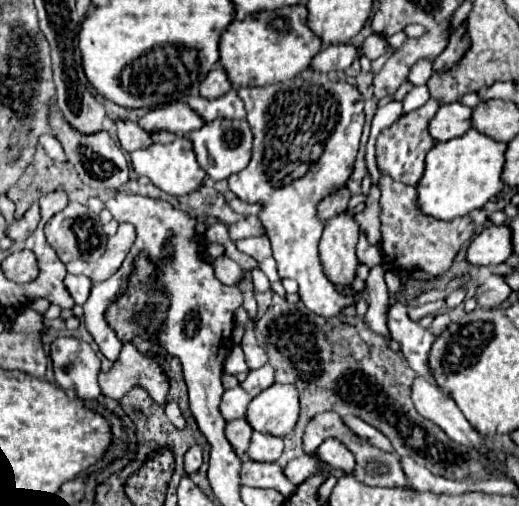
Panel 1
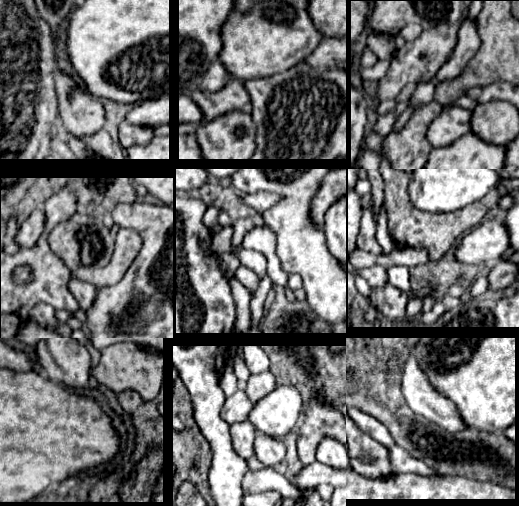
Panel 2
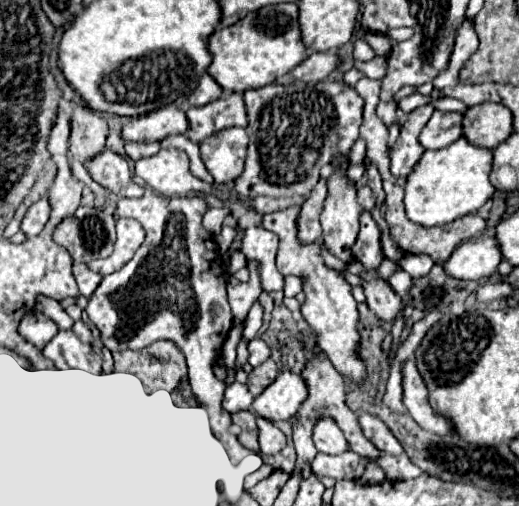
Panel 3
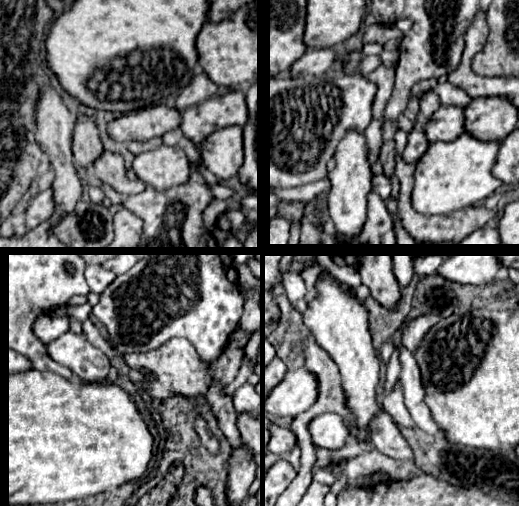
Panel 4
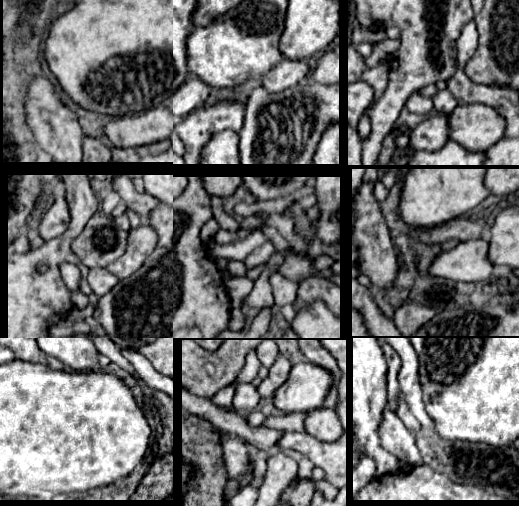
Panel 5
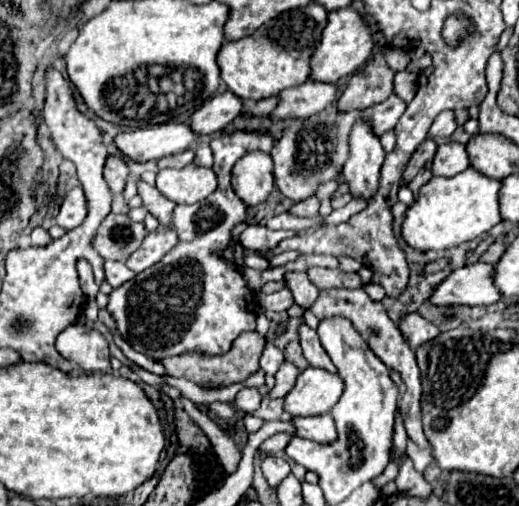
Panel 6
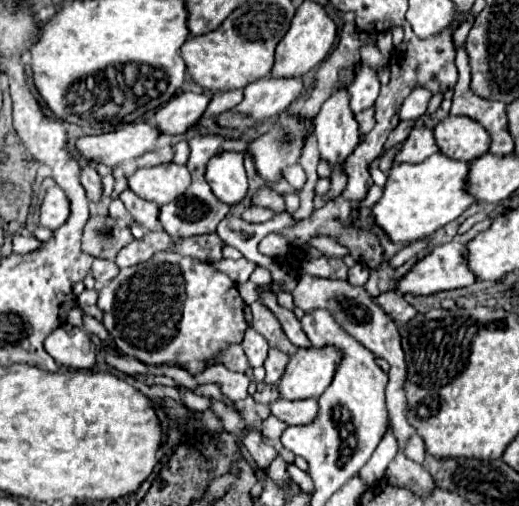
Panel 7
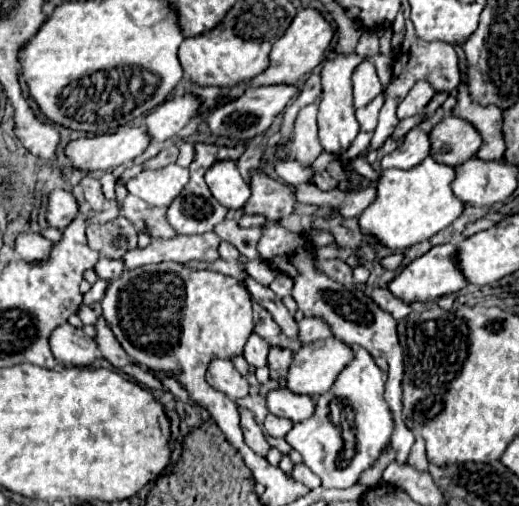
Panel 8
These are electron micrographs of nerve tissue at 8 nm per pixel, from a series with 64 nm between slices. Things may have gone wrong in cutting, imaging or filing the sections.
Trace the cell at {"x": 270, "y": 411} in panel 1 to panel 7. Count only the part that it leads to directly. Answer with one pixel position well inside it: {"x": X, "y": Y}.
{"x": 308, "y": 375}

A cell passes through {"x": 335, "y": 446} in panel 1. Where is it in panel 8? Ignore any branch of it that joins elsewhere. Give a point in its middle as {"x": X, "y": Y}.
{"x": 281, "y": 403}

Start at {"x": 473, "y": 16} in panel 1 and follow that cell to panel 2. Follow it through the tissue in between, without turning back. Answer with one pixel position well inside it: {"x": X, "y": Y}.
{"x": 507, "y": 54}

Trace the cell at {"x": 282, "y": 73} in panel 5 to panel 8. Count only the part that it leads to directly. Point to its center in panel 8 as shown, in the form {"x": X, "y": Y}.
{"x": 250, "y": 115}

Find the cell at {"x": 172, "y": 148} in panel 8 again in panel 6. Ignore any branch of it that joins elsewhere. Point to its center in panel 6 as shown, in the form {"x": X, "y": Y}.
{"x": 179, "y": 162}

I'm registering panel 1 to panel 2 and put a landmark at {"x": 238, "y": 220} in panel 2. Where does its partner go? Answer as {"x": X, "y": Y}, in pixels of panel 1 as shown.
{"x": 235, "y": 224}

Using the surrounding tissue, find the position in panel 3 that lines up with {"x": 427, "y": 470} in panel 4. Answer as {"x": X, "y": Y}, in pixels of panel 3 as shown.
{"x": 422, "y": 468}

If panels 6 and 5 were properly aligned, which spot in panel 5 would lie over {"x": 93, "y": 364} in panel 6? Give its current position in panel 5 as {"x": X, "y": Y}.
{"x": 79, "y": 359}

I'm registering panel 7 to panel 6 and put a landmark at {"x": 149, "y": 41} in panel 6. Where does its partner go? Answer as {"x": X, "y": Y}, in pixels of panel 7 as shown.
{"x": 118, "y": 39}

